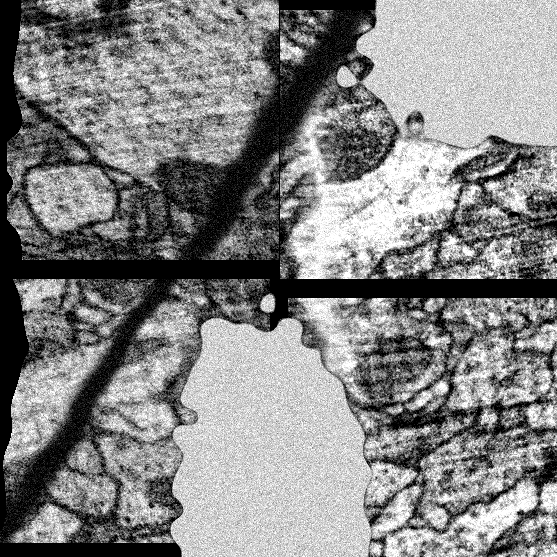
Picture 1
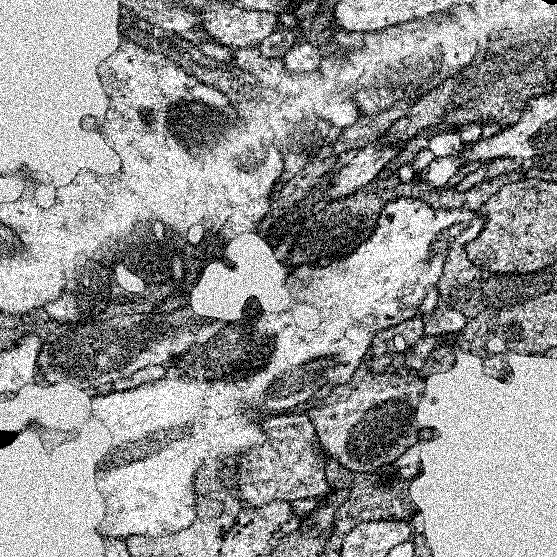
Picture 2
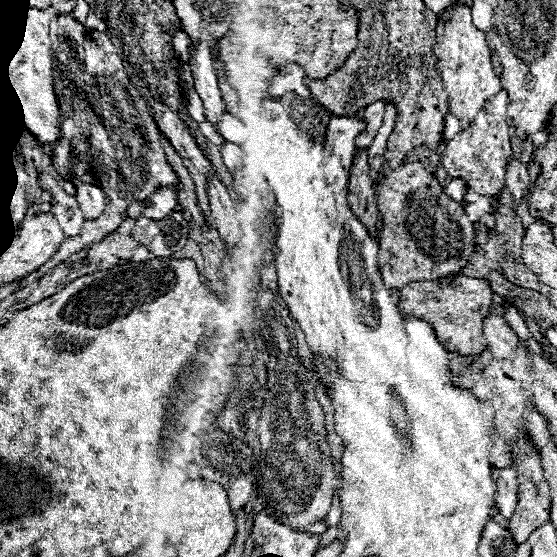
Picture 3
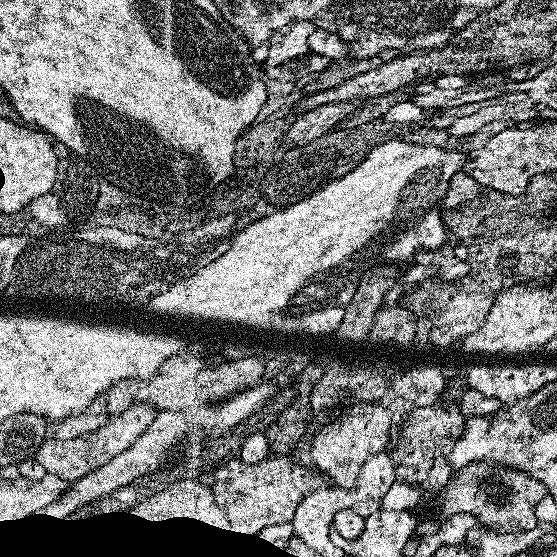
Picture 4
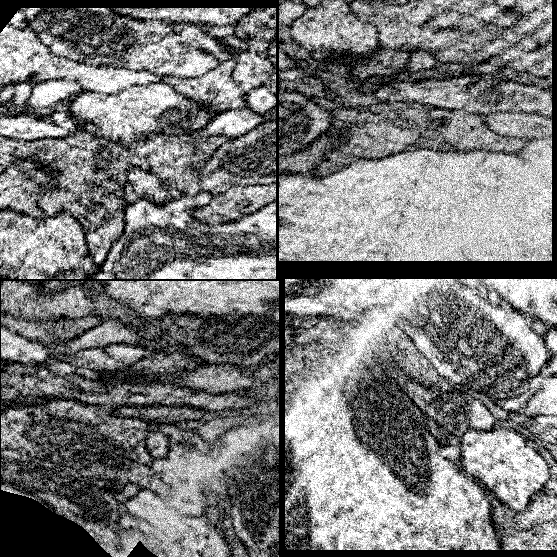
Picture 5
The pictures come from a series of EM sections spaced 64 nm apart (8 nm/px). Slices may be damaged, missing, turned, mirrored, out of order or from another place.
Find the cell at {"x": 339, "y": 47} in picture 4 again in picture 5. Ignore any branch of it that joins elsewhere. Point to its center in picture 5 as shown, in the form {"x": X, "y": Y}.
{"x": 157, "y": 445}

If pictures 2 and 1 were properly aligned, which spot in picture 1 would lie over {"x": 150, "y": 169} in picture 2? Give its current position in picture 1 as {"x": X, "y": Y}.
{"x": 233, "y": 93}

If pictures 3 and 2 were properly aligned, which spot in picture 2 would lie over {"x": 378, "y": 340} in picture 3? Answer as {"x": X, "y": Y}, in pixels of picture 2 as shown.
{"x": 253, "y": 400}

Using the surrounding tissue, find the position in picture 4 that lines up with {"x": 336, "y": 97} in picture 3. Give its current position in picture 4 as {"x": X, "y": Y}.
{"x": 456, "y": 198}

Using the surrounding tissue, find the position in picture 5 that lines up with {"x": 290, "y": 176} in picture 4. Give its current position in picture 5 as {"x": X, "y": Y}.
{"x": 241, "y": 346}

